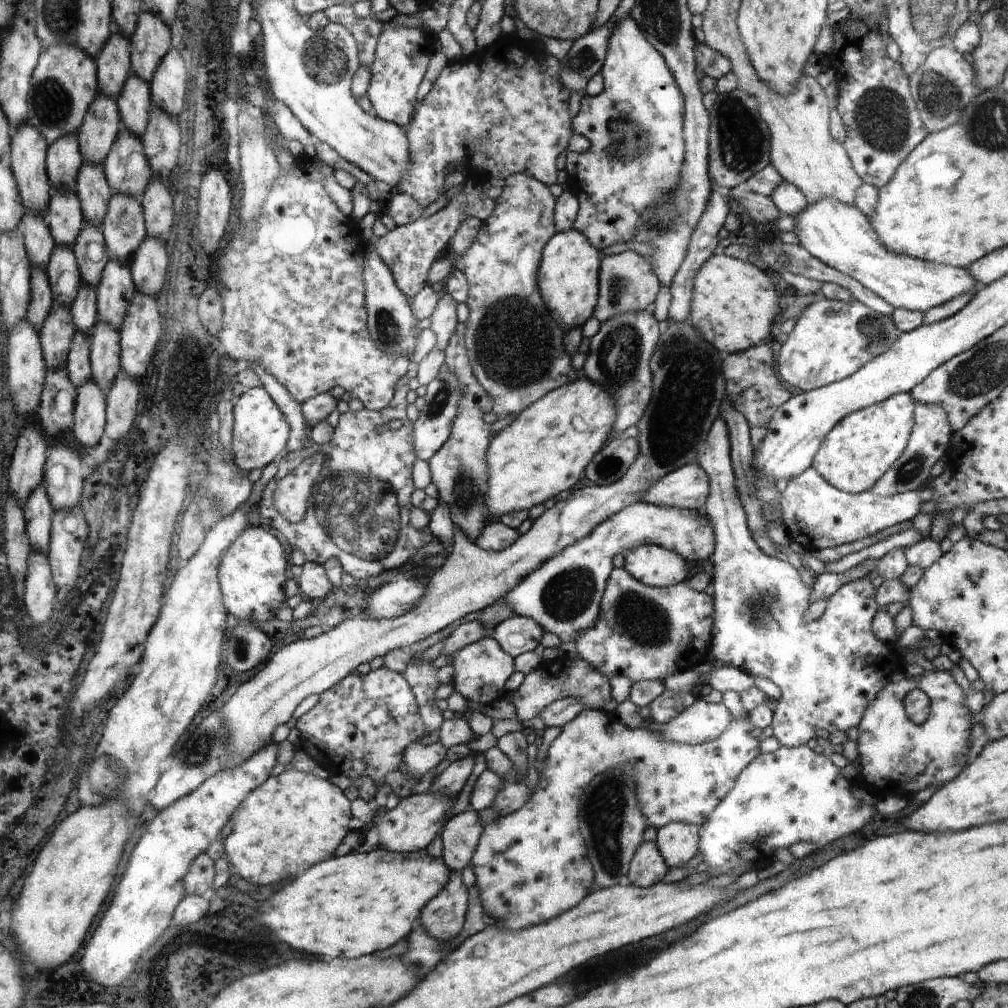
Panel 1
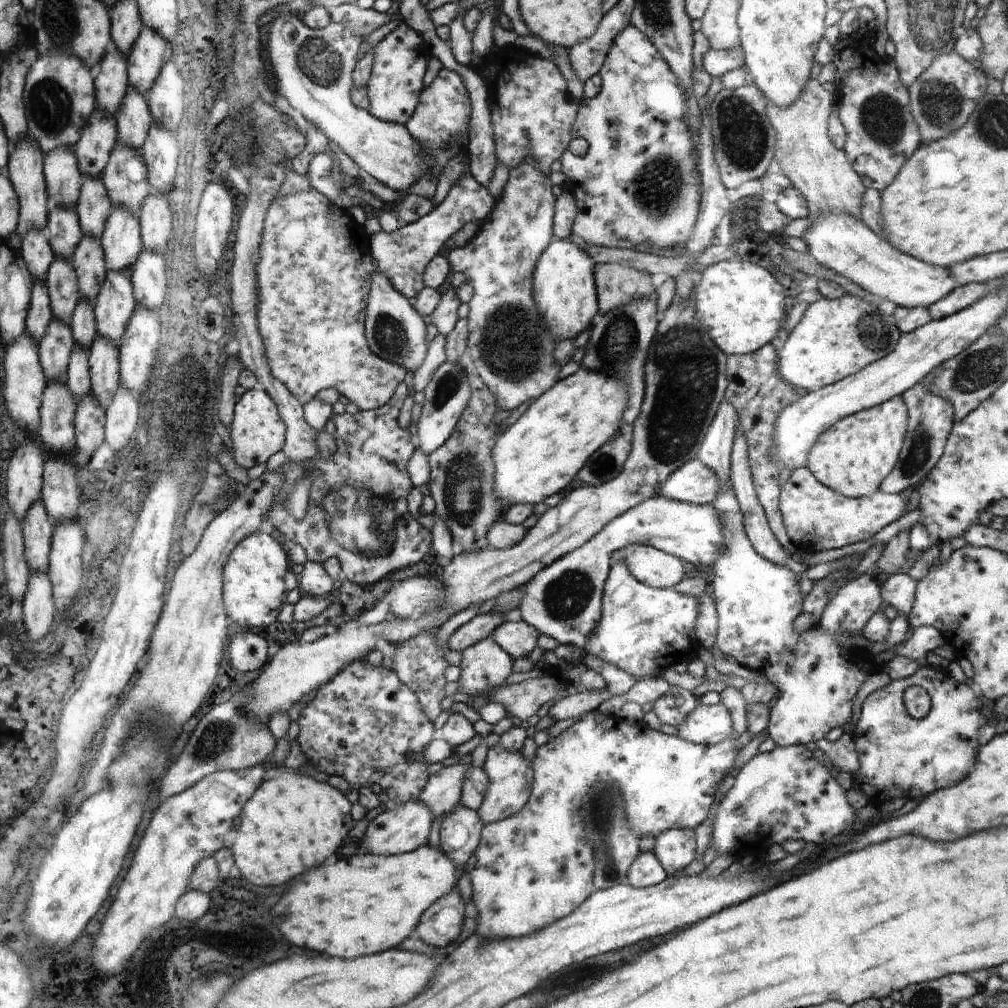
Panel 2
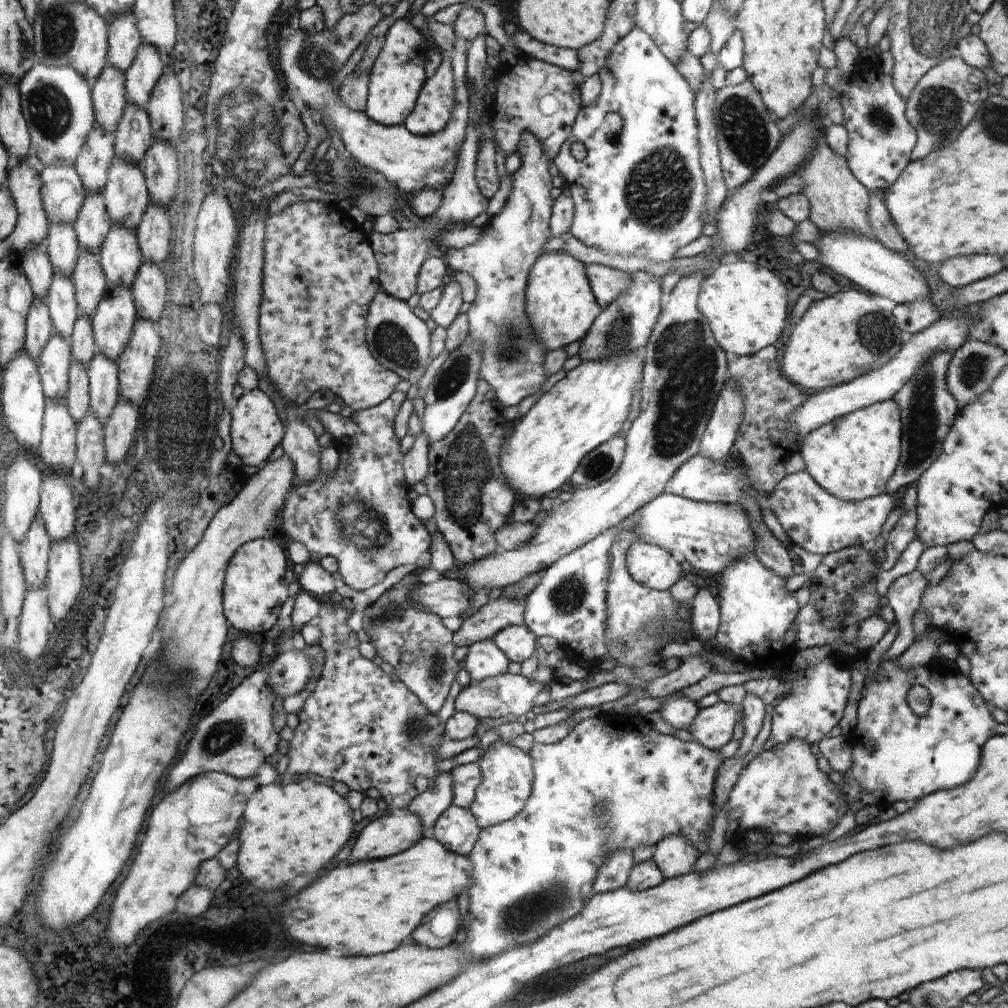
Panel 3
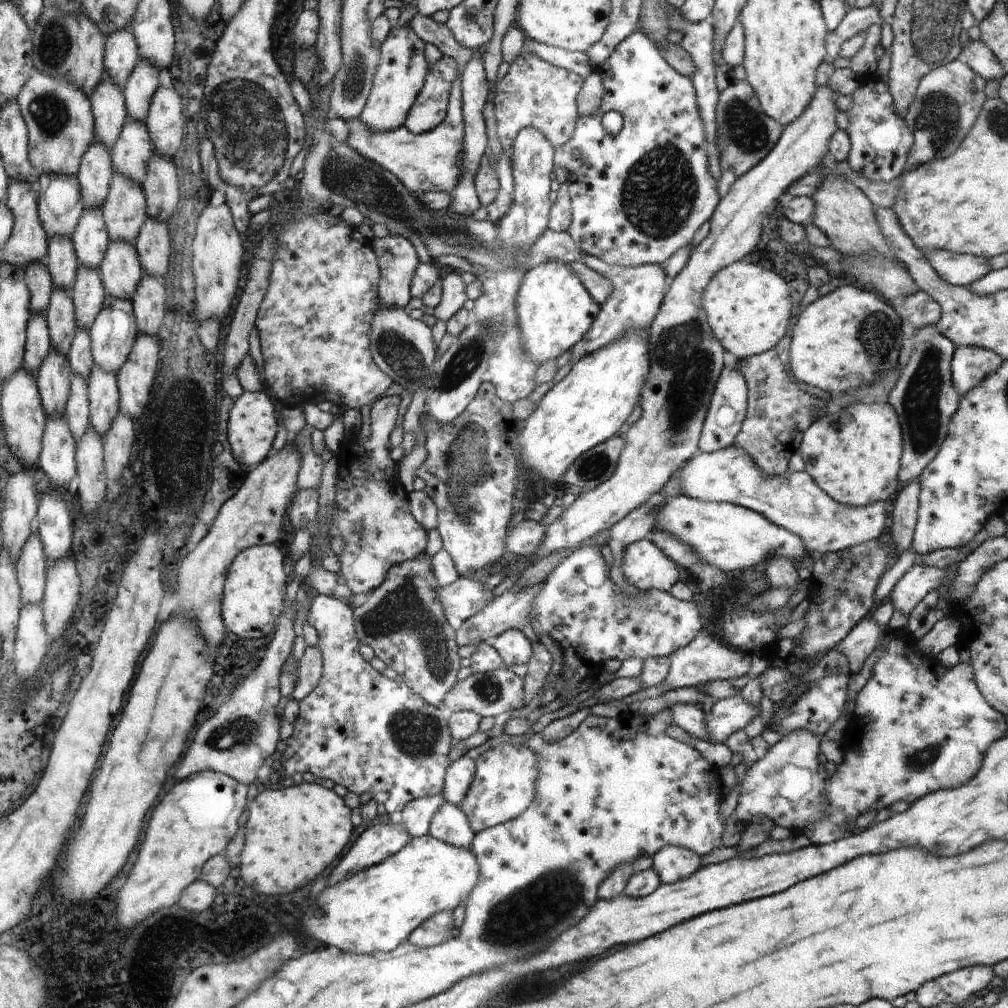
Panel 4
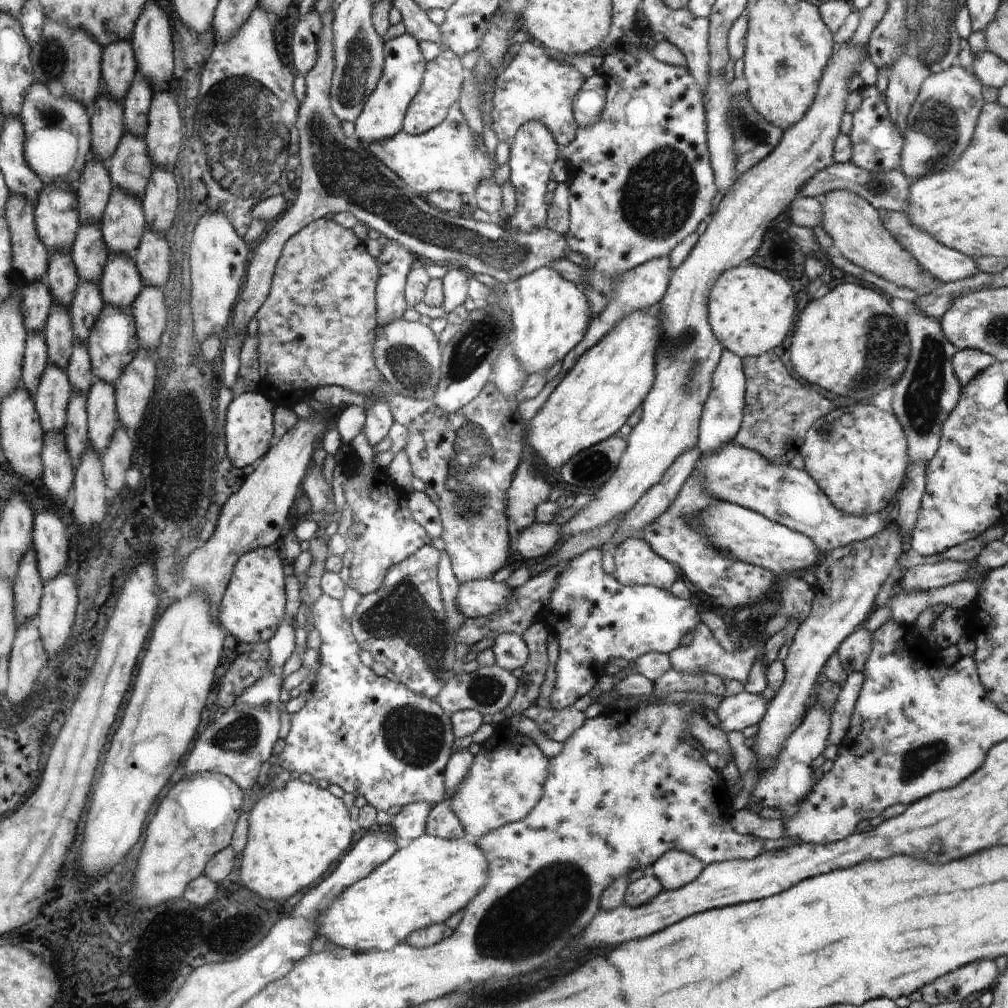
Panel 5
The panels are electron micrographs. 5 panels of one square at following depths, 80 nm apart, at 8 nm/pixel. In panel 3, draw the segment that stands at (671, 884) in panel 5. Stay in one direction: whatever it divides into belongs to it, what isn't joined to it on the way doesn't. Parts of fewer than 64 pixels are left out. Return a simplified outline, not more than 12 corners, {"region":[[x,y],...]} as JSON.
{"region":[[670,835],[654,846],[664,879],[690,873],[701,856],[692,841]]}

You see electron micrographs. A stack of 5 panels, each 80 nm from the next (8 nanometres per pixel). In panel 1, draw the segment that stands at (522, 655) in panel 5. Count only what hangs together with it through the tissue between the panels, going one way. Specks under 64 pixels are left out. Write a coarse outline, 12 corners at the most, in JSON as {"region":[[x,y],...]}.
{"region":[[511,616],[489,634],[514,659],[540,644],[542,627]]}

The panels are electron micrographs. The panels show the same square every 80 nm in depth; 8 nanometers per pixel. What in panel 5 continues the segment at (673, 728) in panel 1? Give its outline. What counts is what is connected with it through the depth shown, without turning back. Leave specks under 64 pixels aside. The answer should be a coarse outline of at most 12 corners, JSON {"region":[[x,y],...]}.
{"region":[[745,690],[716,710],[722,731],[758,725],[769,700]]}

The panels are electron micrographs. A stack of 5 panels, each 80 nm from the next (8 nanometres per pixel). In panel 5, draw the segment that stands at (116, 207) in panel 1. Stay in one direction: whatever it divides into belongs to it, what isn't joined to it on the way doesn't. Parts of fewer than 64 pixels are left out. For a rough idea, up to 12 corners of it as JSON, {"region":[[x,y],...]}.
{"region":[[110,254],[105,305],[131,308],[144,287],[132,256]]}

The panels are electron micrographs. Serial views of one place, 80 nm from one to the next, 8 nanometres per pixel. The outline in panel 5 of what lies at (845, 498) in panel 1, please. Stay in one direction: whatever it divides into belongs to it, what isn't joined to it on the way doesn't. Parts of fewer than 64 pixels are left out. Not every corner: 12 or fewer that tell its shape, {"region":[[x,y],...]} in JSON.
{"region":[[734,443],[696,469],[718,500],[822,554],[883,528],[838,510],[805,469]]}

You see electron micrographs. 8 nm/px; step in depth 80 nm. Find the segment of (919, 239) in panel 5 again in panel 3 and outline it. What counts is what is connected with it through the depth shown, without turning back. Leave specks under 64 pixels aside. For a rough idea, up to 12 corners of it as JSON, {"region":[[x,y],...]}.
{"region":[[958,255],[937,273],[959,289],[999,273],[998,255]]}

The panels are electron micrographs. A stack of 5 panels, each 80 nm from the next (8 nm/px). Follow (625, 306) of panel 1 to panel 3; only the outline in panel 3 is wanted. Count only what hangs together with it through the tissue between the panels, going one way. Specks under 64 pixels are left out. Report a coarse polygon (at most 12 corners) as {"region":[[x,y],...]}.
{"region":[[599,264],[585,268],[603,310],[632,286],[632,277]]}

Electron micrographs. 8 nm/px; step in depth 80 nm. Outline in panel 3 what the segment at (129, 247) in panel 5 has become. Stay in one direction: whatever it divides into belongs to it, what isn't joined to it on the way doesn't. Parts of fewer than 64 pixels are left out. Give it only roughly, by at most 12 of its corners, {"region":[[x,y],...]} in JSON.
{"region":[[116,157],[102,192],[112,224],[136,230],[148,210],[143,170]]}

